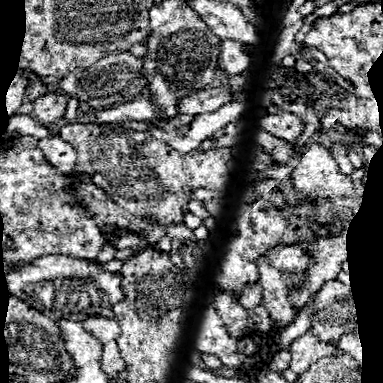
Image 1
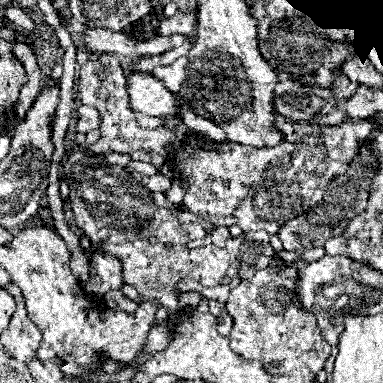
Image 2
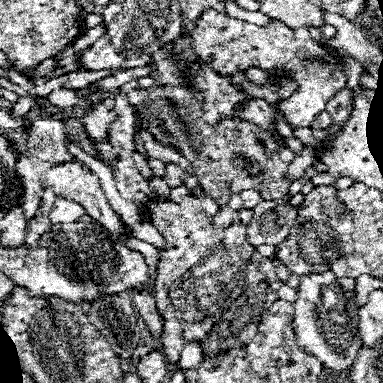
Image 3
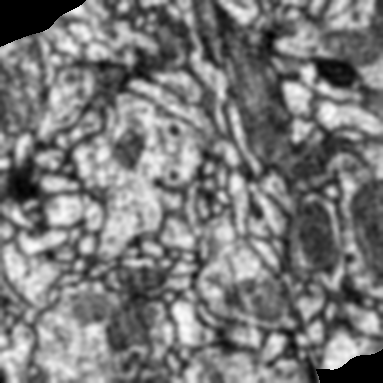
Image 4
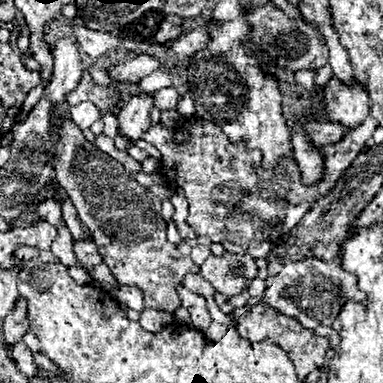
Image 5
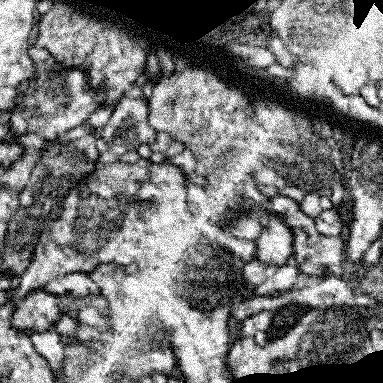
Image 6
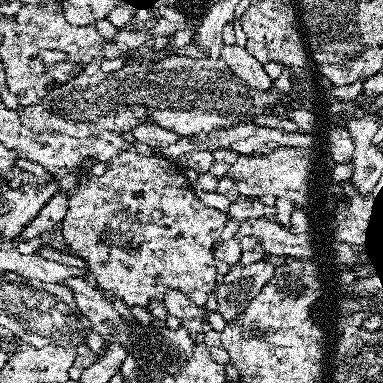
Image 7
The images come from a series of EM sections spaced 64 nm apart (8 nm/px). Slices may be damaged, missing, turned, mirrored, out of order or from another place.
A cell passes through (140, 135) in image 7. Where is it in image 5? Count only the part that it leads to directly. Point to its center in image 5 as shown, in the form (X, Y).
(87, 115)

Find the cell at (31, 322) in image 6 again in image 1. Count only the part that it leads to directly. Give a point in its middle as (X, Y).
(49, 107)

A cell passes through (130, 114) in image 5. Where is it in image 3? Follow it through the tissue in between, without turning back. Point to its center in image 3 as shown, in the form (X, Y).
(73, 180)

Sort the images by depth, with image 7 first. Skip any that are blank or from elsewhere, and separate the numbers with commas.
7, 4, 1, 3, 2, 6, 5

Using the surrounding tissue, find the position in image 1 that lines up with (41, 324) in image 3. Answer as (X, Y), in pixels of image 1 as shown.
(120, 4)

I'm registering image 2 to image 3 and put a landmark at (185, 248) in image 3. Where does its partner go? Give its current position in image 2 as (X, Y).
(236, 184)

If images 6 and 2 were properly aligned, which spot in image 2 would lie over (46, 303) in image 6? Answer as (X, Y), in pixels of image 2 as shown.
(355, 101)

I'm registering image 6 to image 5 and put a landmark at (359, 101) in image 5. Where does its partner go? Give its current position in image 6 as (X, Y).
(28, 330)

